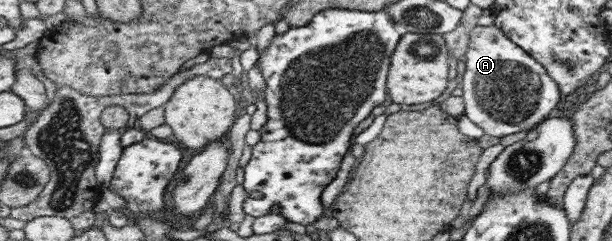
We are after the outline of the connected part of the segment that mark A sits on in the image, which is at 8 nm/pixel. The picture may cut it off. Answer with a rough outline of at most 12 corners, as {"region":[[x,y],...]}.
{"region":[[493,24],[470,29],[463,114],[488,136],[528,132],[562,101]]}

